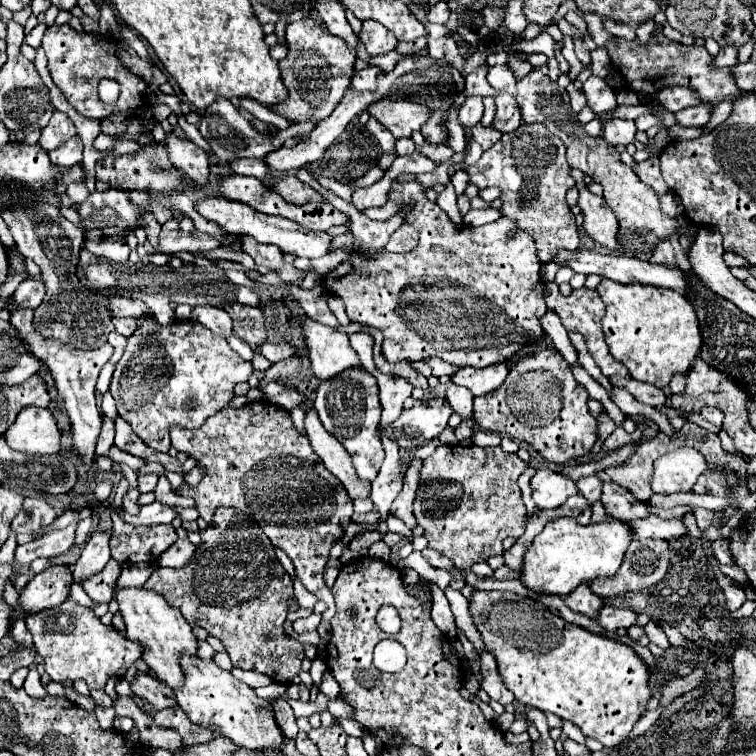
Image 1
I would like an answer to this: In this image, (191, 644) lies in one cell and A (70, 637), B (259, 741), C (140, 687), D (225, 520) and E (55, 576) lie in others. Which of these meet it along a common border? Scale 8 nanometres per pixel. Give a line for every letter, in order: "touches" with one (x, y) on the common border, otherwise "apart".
A: touches (138, 642)
B: touches (183, 670)
C: touches (166, 684)
D: touches (169, 604)
E: apart

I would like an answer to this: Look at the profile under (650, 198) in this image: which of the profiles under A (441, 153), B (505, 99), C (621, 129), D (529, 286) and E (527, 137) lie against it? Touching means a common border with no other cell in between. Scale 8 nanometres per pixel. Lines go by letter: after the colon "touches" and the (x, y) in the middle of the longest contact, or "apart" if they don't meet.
A: apart
B: touches (519, 108)
C: touches (606, 141)
D: apart
E: touches (555, 135)

